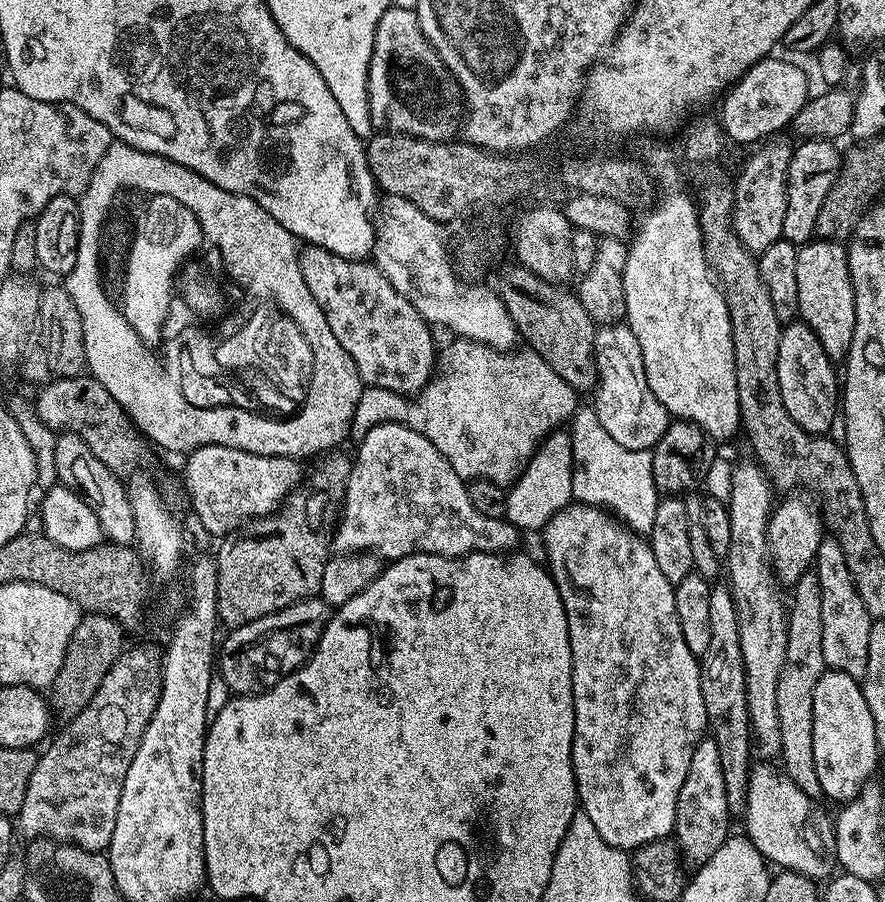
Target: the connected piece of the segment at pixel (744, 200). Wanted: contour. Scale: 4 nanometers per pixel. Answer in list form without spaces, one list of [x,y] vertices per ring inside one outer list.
[[[772,140],[764,144],[744,164],[744,169],[734,180],[734,206],[732,221],[734,230],[746,246],[754,254],[762,253],[766,246],[774,246],[774,242],[782,239],[782,218],[786,218],[786,194],[788,193],[788,167],[794,147],[793,141]]]

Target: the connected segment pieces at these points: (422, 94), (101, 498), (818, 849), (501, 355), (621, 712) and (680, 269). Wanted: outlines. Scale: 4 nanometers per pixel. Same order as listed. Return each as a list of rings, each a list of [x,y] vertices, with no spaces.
[[[390,7],[378,18],[367,90],[373,129],[441,142],[451,141],[455,137],[452,135],[461,131],[466,115],[464,91],[426,34],[422,34],[413,10]]]
[[[62,432],[57,435],[54,461],[59,483],[74,490],[74,494],[82,497],[96,512],[103,539],[114,544],[131,545],[136,539],[136,531],[134,510],[130,510],[125,481],[117,473],[111,472],[105,464],[98,462],[94,450],[86,446],[77,432]]]
[[[760,763],[752,766],[748,776],[747,806],[742,817],[743,823],[748,823],[748,829],[746,829],[748,839],[761,852],[765,861],[772,863],[773,860],[777,864],[775,866],[777,869],[797,872],[803,876],[809,876],[811,880],[817,882],[831,877],[838,868],[836,862],[836,829],[833,817],[827,816],[816,805],[817,801],[802,790],[798,790],[798,786],[794,786],[794,782],[789,780],[787,776],[766,765],[769,763]]]
[[[459,338],[453,339],[451,342],[453,344],[448,344],[445,348],[443,345],[439,349],[438,367],[435,369],[432,379],[415,396],[409,398],[394,394],[390,390],[365,387],[364,393],[358,398],[358,406],[354,410],[351,435],[359,438],[367,434],[370,430],[374,430],[374,426],[378,426],[379,424],[407,424],[409,428],[418,430],[418,434],[430,438],[430,442],[434,442],[434,446],[438,446],[438,454],[442,454],[442,458],[446,458],[446,462],[450,462],[450,466],[454,466],[456,473],[466,482],[485,480],[486,482],[494,482],[501,486],[511,486],[523,474],[524,467],[528,465],[530,458],[536,453],[536,447],[546,439],[548,433],[567,425],[571,421],[572,415],[575,414],[578,407],[578,401],[576,401],[578,399],[578,393],[566,381],[558,378],[558,374],[554,374],[554,370],[550,370],[548,363],[537,352],[531,350],[523,350],[524,352],[520,352],[521,350],[499,352],[497,348],[491,348],[489,344],[474,342],[473,340],[461,340]]]
[[[575,502],[559,508],[550,518],[550,522],[542,530],[542,537],[548,545],[544,552],[548,555],[546,567],[556,588],[560,591],[562,606],[566,610],[568,637],[570,638],[570,654],[576,652],[576,646],[592,646],[592,656],[572,662],[572,693],[574,694],[574,742],[572,743],[572,769],[576,775],[576,795],[579,807],[594,822],[598,834],[610,846],[635,850],[644,844],[665,839],[674,832],[676,806],[678,796],[692,754],[707,731],[706,704],[702,700],[700,661],[690,654],[690,646],[682,638],[682,626],[678,626],[678,610],[676,609],[676,590],[673,584],[663,575],[662,570],[654,562],[652,547],[647,539],[641,538],[631,528],[627,528],[603,508],[595,508],[593,504],[577,504]]]
[[[652,144],[645,150],[642,160],[650,169],[650,175],[664,191],[664,197],[657,199],[652,207],[643,213],[635,225],[628,244],[628,257],[626,258],[626,270],[622,274],[622,290],[626,290],[626,323],[628,329],[638,338],[638,346],[642,346],[642,362],[646,370],[646,382],[650,382],[650,390],[654,390],[654,398],[662,402],[662,406],[668,412],[669,417],[677,420],[686,420],[689,424],[696,424],[713,441],[728,440],[735,432],[741,431],[740,403],[738,402],[738,382],[736,381],[736,367],[734,366],[734,338],[730,330],[730,314],[724,301],[724,293],[720,285],[714,279],[714,273],[708,267],[708,259],[704,253],[704,235],[700,233],[700,217],[697,205],[684,193],[684,184],[680,181],[680,172],[676,169],[676,160],[672,152],[664,144]]]

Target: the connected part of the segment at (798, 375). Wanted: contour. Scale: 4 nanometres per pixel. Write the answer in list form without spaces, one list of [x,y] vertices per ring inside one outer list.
[[[788,322],[780,329],[778,342],[778,386],[782,390],[782,402],[786,402],[786,411],[790,418],[802,426],[802,430],[817,434],[831,433],[832,423],[838,420],[838,372],[835,372],[834,362],[822,350],[822,342],[810,330],[810,326],[803,322]]]

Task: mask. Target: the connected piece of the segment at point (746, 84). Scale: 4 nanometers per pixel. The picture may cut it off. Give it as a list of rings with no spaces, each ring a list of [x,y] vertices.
[[[765,58],[759,60],[750,70],[742,74],[727,92],[723,93],[724,116],[722,127],[734,143],[743,142],[743,136],[751,132],[764,132],[768,124],[772,128],[787,125],[802,110],[804,101],[809,99],[808,84],[804,81],[804,72],[796,64],[787,64],[784,60]]]

